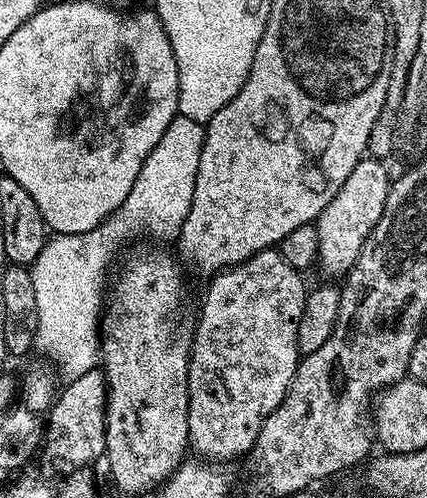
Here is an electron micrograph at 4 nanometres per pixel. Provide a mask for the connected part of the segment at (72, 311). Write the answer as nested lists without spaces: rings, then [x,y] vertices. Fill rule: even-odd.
[[[178,113],[171,125],[167,125],[167,133],[159,137],[159,145],[151,149],[143,169],[139,169],[139,177],[135,177],[127,201],[123,201],[109,219],[87,233],[54,234],[46,242],[43,253],[39,253],[32,263],[38,313],[33,346],[36,354],[50,359],[48,362],[62,380],[83,377],[83,373],[98,366],[101,316],[107,299],[107,272],[114,266],[122,248],[137,241],[132,239],[140,235],[150,235],[153,238],[150,240],[161,245],[172,244],[179,237],[183,221],[187,221],[187,213],[193,204],[199,153],[203,153],[204,140],[202,123]]]

